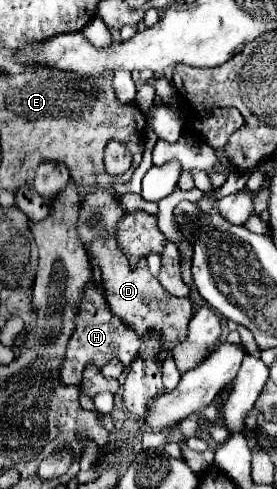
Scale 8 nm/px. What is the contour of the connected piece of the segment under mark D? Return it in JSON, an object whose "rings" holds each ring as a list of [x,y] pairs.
{"rings":[[[94,190],[84,196],[80,220],[78,220],[78,234],[80,240],[94,264],[94,268],[102,274],[104,294],[110,304],[110,310],[130,328],[134,328],[140,336],[144,336],[150,328],[160,330],[164,334],[164,350],[170,352],[176,344],[184,342],[186,328],[192,318],[192,302],[190,298],[176,298],[154,278],[146,266],[146,260],[142,258],[138,262],[138,268],[132,270],[128,266],[128,258],[122,254],[116,242],[116,224],[122,218],[124,210],[120,208],[118,200],[108,190]]]}

